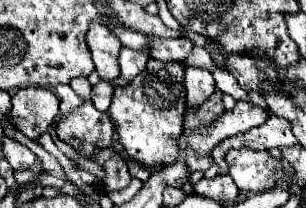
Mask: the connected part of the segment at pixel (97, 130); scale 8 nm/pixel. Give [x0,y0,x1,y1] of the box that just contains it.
[57,77,113,157]

